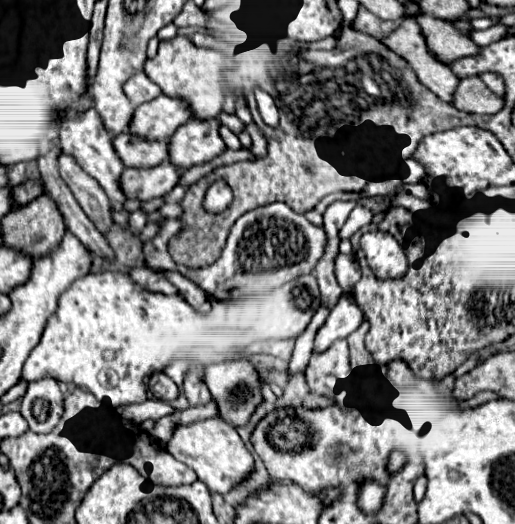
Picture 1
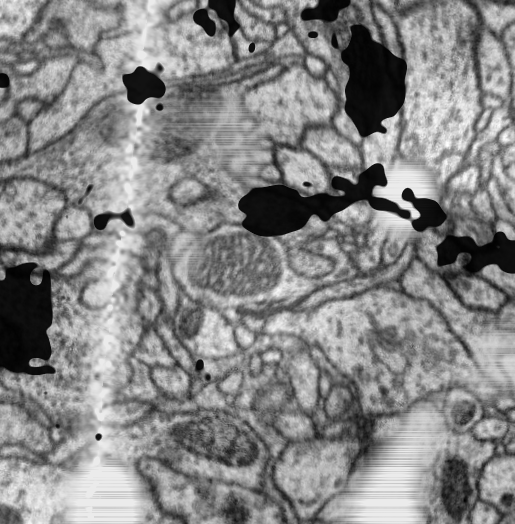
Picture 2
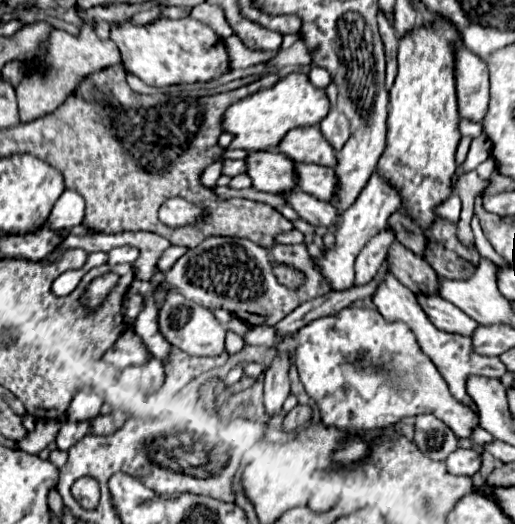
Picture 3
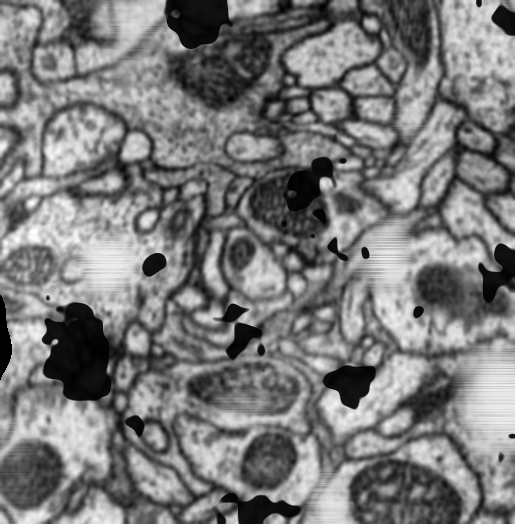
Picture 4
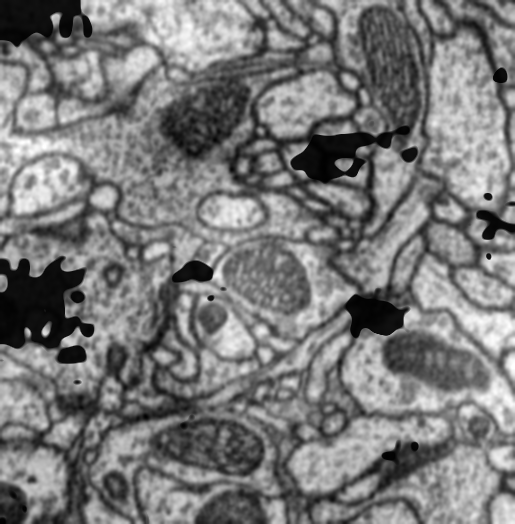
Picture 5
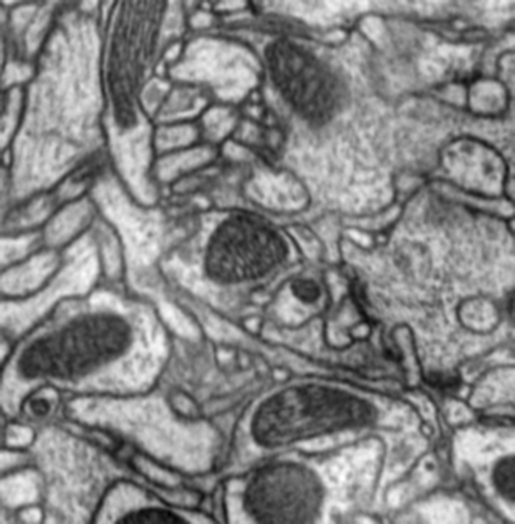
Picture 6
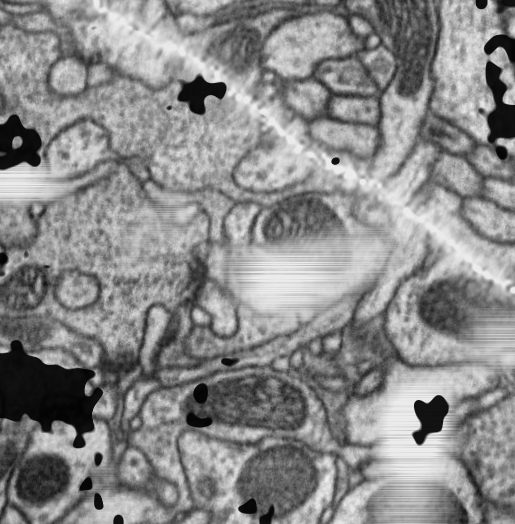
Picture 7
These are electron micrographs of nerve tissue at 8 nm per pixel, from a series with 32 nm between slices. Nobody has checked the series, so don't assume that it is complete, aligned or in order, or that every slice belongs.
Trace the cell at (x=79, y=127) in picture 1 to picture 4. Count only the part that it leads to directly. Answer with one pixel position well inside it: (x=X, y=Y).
(x=398, y=187)

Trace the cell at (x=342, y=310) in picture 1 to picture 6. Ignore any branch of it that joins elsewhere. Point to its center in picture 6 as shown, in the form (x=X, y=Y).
(x=359, y=332)

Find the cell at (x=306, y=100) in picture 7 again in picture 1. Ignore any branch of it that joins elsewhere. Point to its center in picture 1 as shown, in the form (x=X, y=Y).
(x=200, y=141)

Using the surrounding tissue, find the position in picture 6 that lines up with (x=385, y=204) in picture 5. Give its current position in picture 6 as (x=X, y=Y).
(x=134, y=175)

